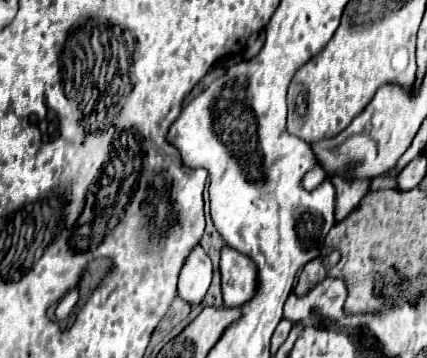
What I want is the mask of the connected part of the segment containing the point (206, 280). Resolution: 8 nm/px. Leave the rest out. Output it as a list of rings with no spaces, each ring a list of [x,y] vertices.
[[[193,246],[193,252],[187,256],[179,272],[179,296],[191,304],[199,304],[211,284],[211,260],[201,248]]]

